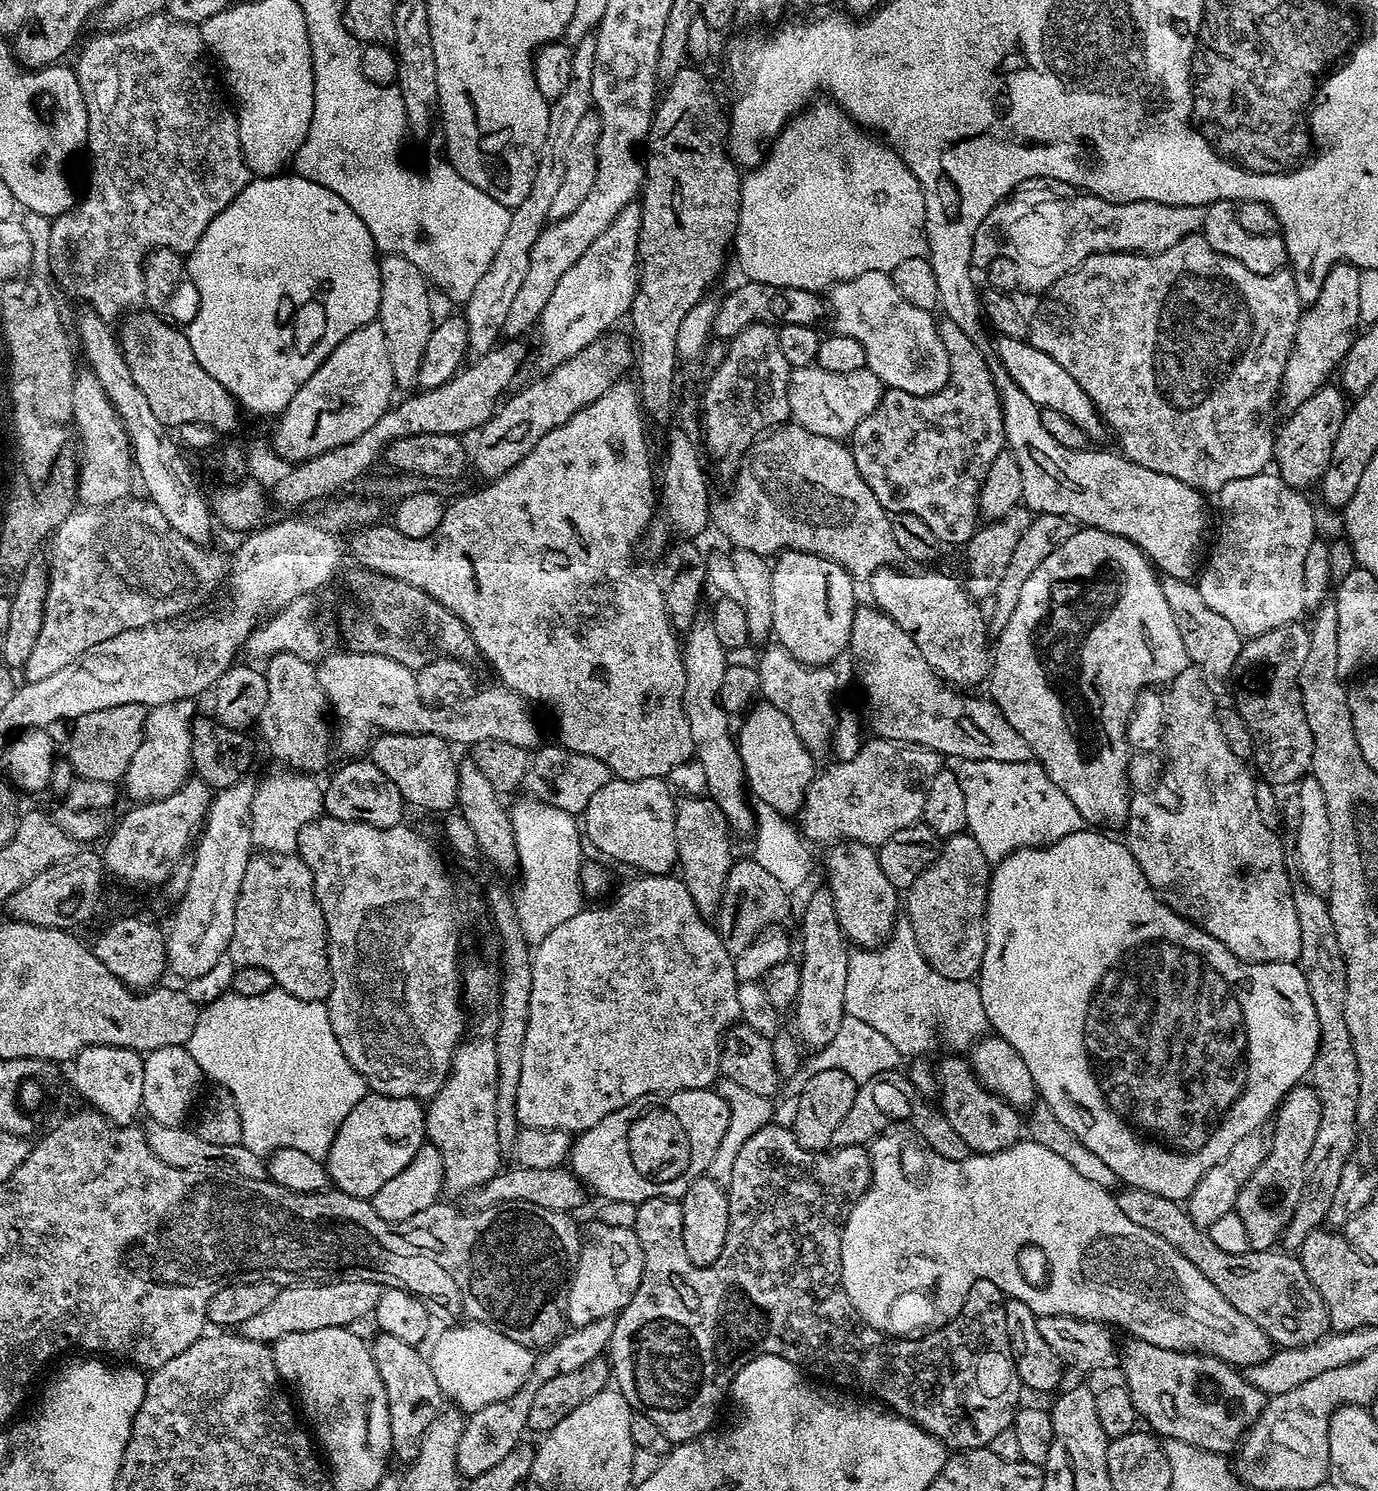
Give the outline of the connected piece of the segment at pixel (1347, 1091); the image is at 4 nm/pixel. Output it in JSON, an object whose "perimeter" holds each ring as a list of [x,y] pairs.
{"perimeter":[[[1307,886],[1297,887],[1292,897],[1298,914],[1298,930],[1302,934],[1298,963],[1306,978],[1306,986],[1310,986],[1310,998],[1318,1014],[1320,1031],[1320,1045],[1312,1063],[1310,1087],[1318,1094],[1318,1102],[1322,1106],[1318,1138],[1314,1138],[1314,1146],[1310,1146],[1310,1158],[1306,1158],[1302,1194],[1298,1198],[1294,1218],[1290,1218],[1282,1237],[1285,1249],[1299,1250],[1312,1231],[1327,1221],[1330,1201],[1338,1191],[1344,1164],[1358,1144],[1358,1058],[1354,1054],[1350,1030],[1346,1027],[1346,962],[1338,946],[1338,934],[1334,934],[1334,922],[1330,922],[1327,899]]]}

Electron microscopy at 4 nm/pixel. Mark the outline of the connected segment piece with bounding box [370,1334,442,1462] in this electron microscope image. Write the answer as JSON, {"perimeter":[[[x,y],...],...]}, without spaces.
{"perimeter":[[[380,1334],[377,1337],[376,1341],[374,1339],[371,1341],[370,1347],[374,1362],[378,1366],[378,1374],[386,1386],[386,1402],[390,1406],[392,1451],[395,1459],[411,1462],[418,1454],[420,1443],[430,1426],[430,1422],[434,1422],[434,1418],[440,1413],[442,1407],[442,1393],[438,1386],[438,1378],[434,1378],[434,1370],[430,1366],[428,1356],[425,1353],[420,1353],[421,1349],[417,1345],[407,1344],[402,1342],[402,1338],[394,1338],[393,1336]]]}

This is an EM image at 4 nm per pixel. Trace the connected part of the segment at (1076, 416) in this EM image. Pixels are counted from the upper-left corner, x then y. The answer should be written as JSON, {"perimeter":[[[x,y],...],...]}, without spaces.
{"perimeter":[[[1000,336],[997,341],[996,352],[1000,355],[997,356],[998,363],[1006,370],[1006,374],[1010,374],[1010,378],[1014,378],[1014,382],[1018,382],[1022,394],[1026,394],[1030,402],[1034,402],[1041,409],[1049,408],[1058,410],[1058,414],[1066,414],[1066,418],[1070,418],[1070,422],[1074,422],[1078,430],[1086,433],[1089,441],[1102,439],[1104,432],[1106,436],[1104,418],[1094,406],[1090,394],[1086,394],[1086,390],[1082,390],[1082,386],[1074,382],[1073,376],[1066,374],[1066,370],[1062,370],[1062,366],[1058,366],[1054,358],[1050,358],[1050,354],[1042,354],[1042,350],[1038,350],[1027,340],[1011,340]]]}

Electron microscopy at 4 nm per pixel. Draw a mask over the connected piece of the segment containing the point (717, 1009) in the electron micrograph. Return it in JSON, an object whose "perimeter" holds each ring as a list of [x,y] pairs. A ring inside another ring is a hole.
{"perimeter":[[[644,874],[636,879],[640,880],[626,885],[621,890],[620,897],[609,908],[588,906],[574,914],[574,918],[554,926],[554,930],[546,934],[531,953],[533,985],[530,988],[530,1016],[522,1049],[522,1074],[517,1096],[517,1122],[520,1128],[562,1130],[569,1134],[579,1134],[602,1122],[606,1114],[614,1114],[638,1098],[662,1096],[665,1092],[712,1088],[720,1076],[720,1046],[724,1043],[724,1034],[740,1020],[734,957],[720,940],[719,931],[700,915],[698,906],[694,906],[694,898],[690,898],[690,890],[686,890],[679,875]]]}

